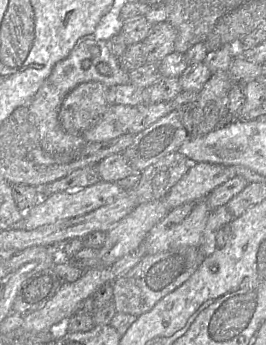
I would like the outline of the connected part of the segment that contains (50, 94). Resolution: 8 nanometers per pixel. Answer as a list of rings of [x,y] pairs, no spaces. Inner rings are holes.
[[[105,40],[77,42],[70,54],[57,62],[35,96],[28,103],[29,111],[39,131],[41,146],[56,162],[69,162],[75,158],[87,141],[82,135],[71,135],[64,131],[58,121],[61,104],[66,95],[79,84],[101,82],[107,87],[130,83],[129,72],[124,71]]]

